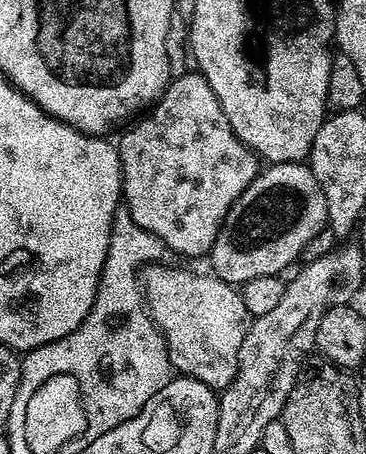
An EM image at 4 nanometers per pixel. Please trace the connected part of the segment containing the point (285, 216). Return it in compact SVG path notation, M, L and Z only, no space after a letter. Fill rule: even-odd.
M306 162L264 166L219 226L217 241L209 252L210 270L232 285L248 283L253 277L279 275L326 226L325 196Z

